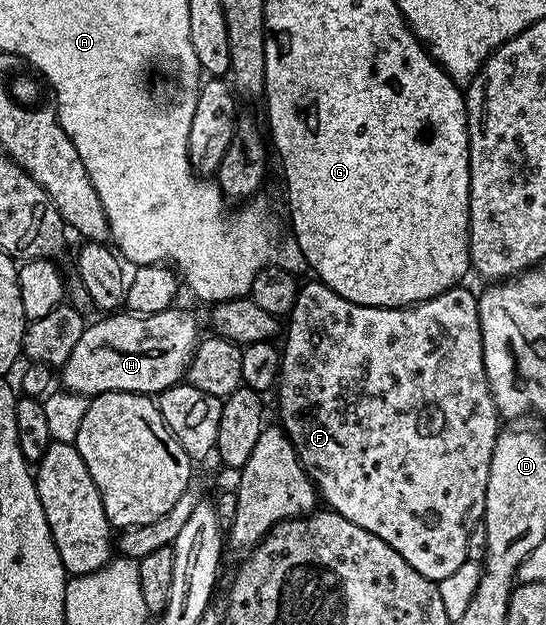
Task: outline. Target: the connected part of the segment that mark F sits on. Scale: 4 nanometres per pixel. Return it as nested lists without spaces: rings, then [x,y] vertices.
[[[303,282],[298,288],[288,322],[290,324],[284,327],[286,344],[283,342],[280,347],[282,371],[276,384],[278,415],[282,418],[280,426],[290,438],[306,475],[314,482],[321,502],[323,499],[326,502],[323,504],[340,513],[340,517],[348,517],[352,525],[360,525],[360,529],[368,529],[368,533],[380,537],[380,541],[388,541],[388,545],[392,545],[392,549],[396,549],[396,553],[400,553],[416,573],[435,581],[449,577],[455,569],[460,569],[460,565],[468,562],[468,533],[472,533],[472,525],[483,522],[486,514],[488,469],[492,465],[494,440],[500,434],[500,416],[484,369],[478,295],[470,292],[466,285],[459,285],[413,307],[369,307],[340,297],[340,293],[328,289],[323,283]]]

